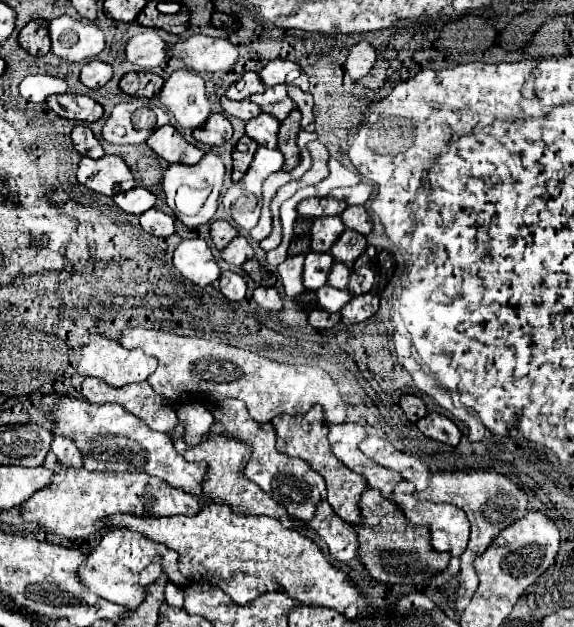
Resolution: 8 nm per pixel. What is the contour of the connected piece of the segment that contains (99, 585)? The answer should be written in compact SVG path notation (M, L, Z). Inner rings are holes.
M114 530L114 532L104 534L100 544L88 554L86 564L82 564L82 568L78 568L78 578L82 580L82 584L86 584L86 588L90 588L98 596L102 596L114 604L126 606L126 608L136 608L144 600L144 588L138 584L138 572L154 562L158 562L162 566L162 570L168 574L170 582L174 582L178 586L184 586L188 582L178 572L178 552L174 552L162 544L156 544L156 542L140 536L138 532Z

